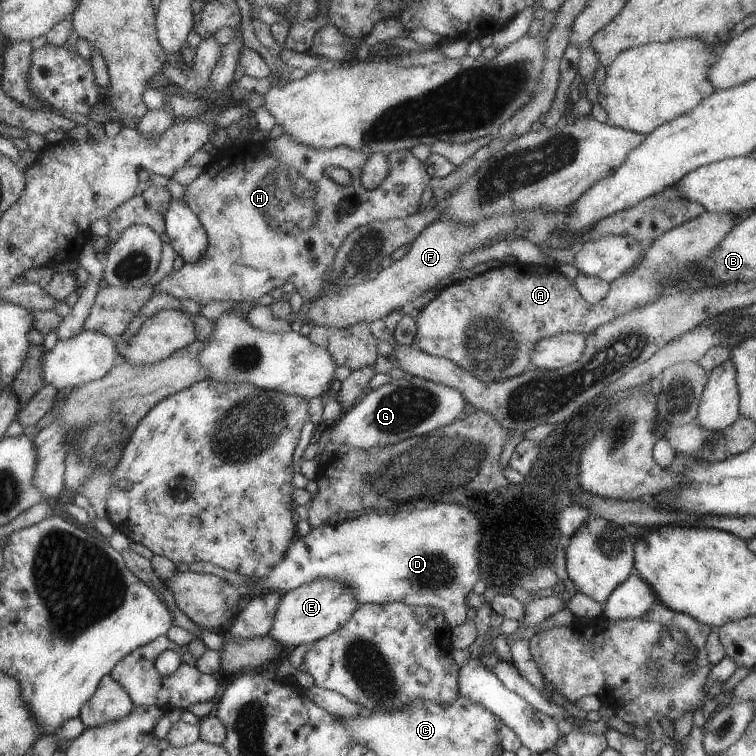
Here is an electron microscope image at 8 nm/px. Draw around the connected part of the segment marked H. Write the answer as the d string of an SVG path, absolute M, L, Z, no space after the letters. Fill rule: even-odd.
M284 133L275 140L267 141L266 143L268 146L260 155L259 150L249 150L249 148L255 148L255 144L253 144L253 146L251 146L251 144L249 144L249 146L247 146L248 144L244 144L241 148L237 148L237 150L234 150L233 147L229 147L222 154L214 156L208 165L202 168L201 174L199 174L195 180L191 180L191 182L183 188L184 203L189 207L189 210L194 211L199 222L202 223L202 226L205 228L209 246L204 257L199 258L195 264L184 262L179 270L172 269L161 282L157 282L157 284L153 286L154 294L165 292L165 294L169 294L169 296L173 296L173 298L177 300L193 300L193 302L196 302L198 305L205 302L225 302L227 300L231 300L231 302L256 303L263 294L267 294L270 290L273 290L273 288L281 287L282 284L288 282L291 286L293 285L295 291L300 294L303 300L311 301L315 296L323 294L321 292L323 286L325 286L323 278L326 277L326 272L330 268L331 262L334 261L335 254L338 252L338 249L341 248L342 242L345 240L347 234L351 233L351 230L374 220L384 221L392 218L409 217L410 214L415 213L421 208L421 205L425 203L430 184L430 176L427 174L423 162L413 156L411 151L394 151L393 153L387 154L387 162L390 162L389 172L380 182L379 186L375 186L375 188L371 189L364 187L361 182L362 169L366 166L366 162L370 158L369 155L363 154L362 151L353 150L345 146L335 146L321 150L321 148L305 146L305 144L301 142L295 142L291 139L291 136ZM329 166L347 170L351 176L350 183L340 185L335 183L328 176L325 176L324 170ZM400 184L403 185L402 191L400 193L394 192L394 187Z

